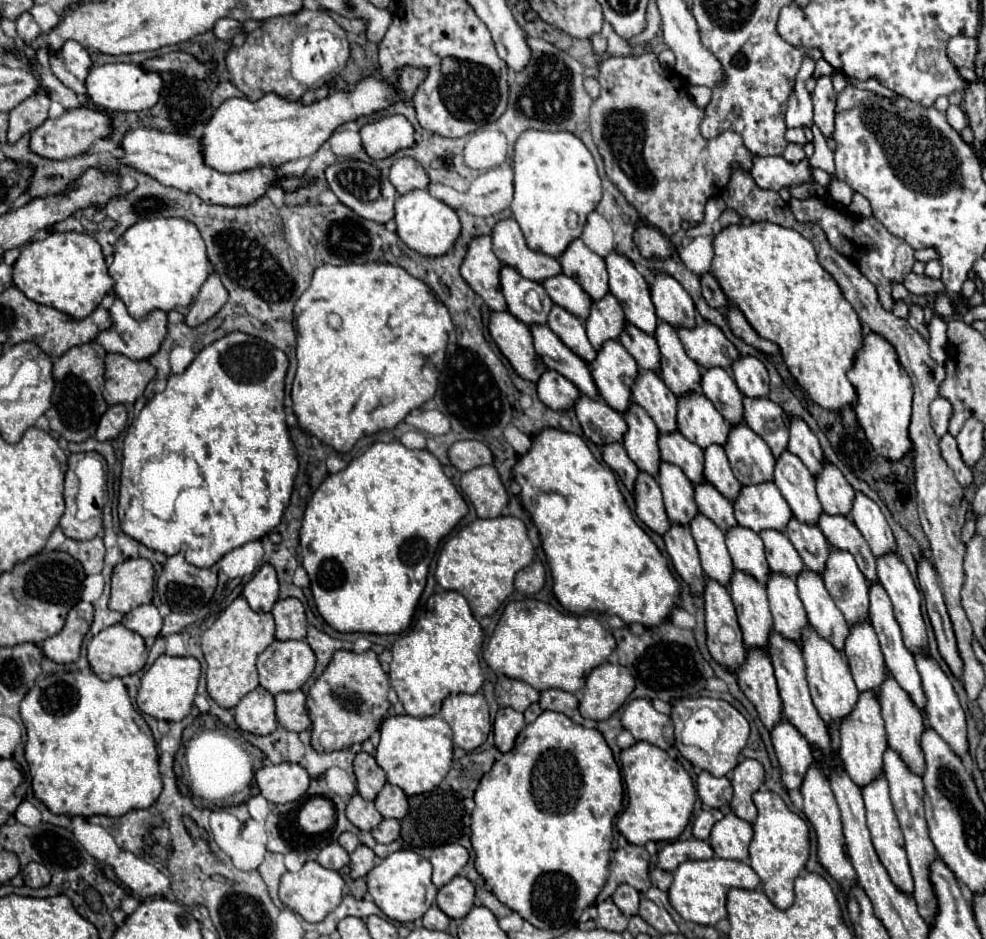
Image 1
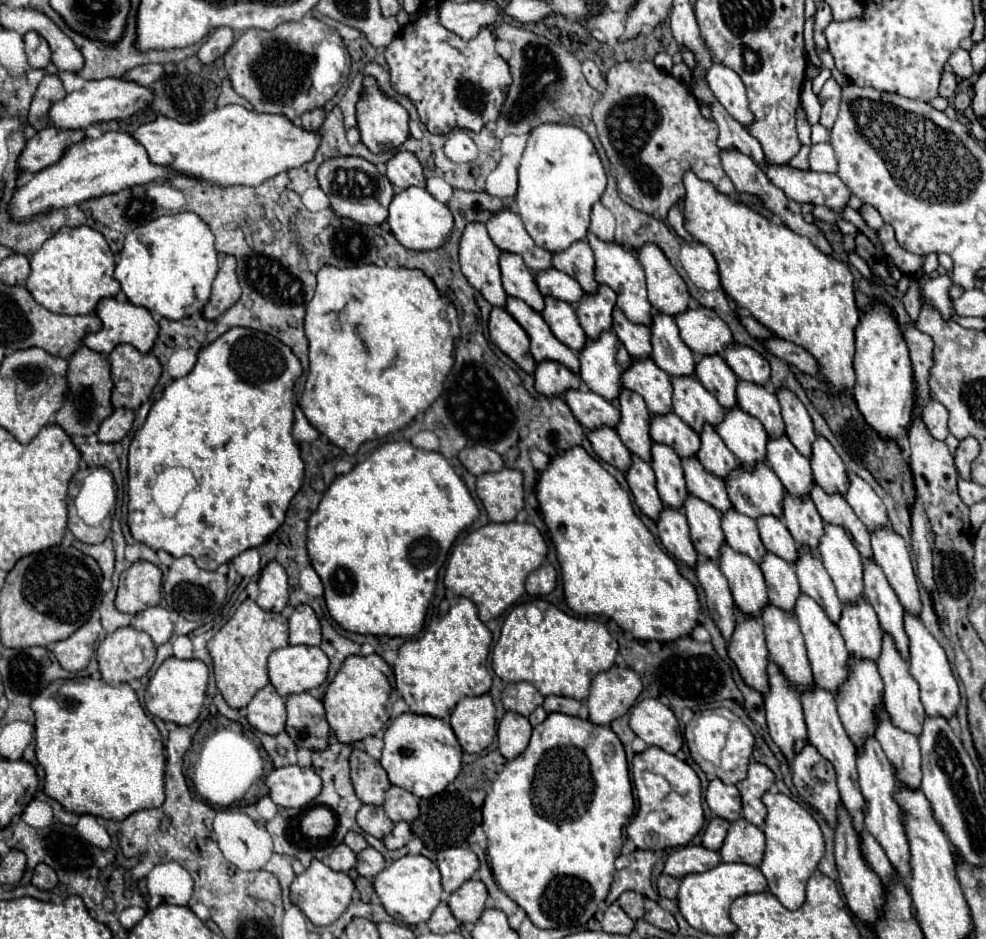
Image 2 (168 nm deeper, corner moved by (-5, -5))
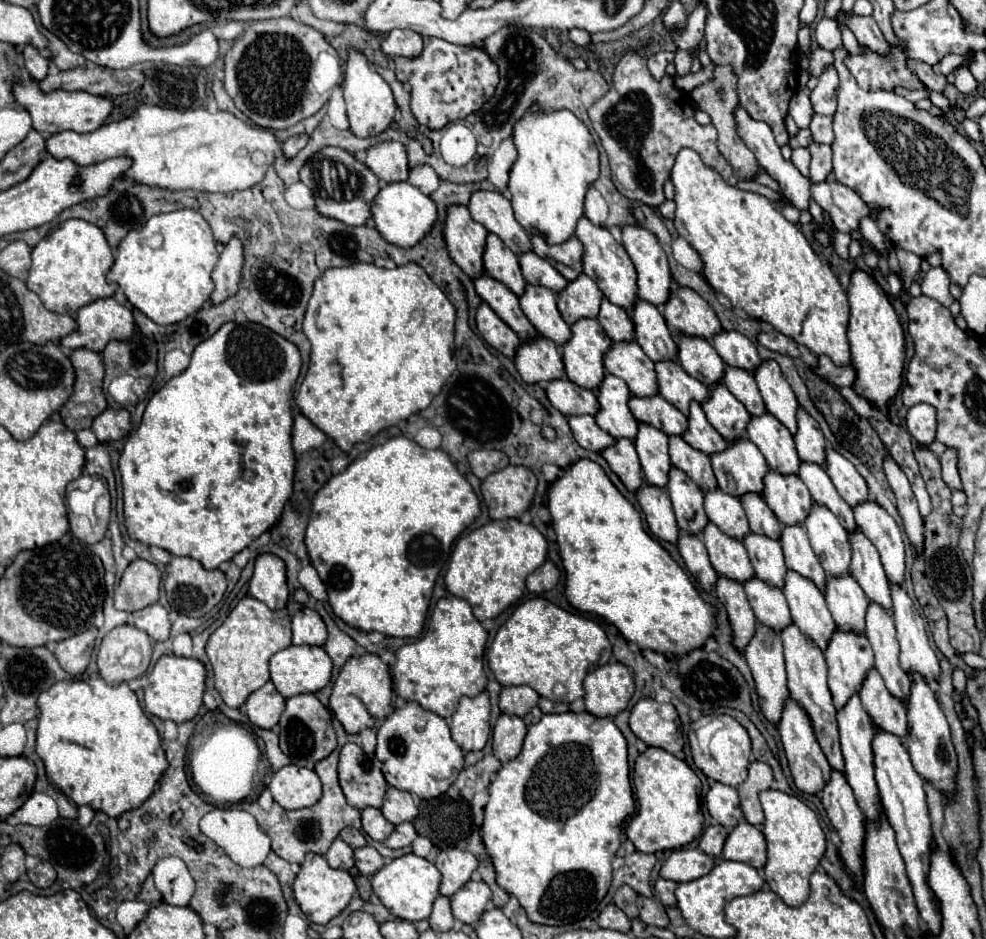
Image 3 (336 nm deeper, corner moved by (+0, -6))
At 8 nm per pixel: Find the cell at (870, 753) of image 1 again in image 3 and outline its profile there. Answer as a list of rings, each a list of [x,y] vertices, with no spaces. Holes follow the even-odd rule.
[[[837,630],[825,650],[825,660],[829,668],[829,690],[833,694],[833,704],[837,710],[841,710],[851,700],[851,696],[859,694],[869,670],[873,668],[873,650],[867,636]]]

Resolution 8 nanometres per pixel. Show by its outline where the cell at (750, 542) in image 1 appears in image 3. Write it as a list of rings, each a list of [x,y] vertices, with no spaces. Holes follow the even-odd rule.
[[[719,488],[705,494],[705,512],[723,534],[735,540],[743,540],[751,532],[741,502],[735,496],[719,492]]]

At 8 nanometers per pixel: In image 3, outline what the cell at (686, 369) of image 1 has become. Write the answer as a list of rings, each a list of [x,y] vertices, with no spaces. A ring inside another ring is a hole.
[[[637,300],[633,308],[633,324],[637,344],[653,362],[677,358],[677,340],[657,306],[647,304],[645,300]]]

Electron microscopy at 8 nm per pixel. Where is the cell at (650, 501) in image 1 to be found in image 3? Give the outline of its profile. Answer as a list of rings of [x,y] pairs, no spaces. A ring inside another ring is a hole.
[[[627,438],[617,440],[615,446],[611,446],[603,452],[603,458],[607,460],[609,468],[621,478],[621,482],[625,484],[625,488],[629,492],[637,492],[645,484],[643,472],[641,472],[641,462],[639,462],[639,456],[637,456],[631,440],[627,440]]]

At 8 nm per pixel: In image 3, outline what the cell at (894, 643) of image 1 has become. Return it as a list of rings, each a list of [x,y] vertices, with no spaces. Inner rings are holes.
[[[861,530],[849,534],[853,560],[851,560],[851,576],[859,582],[863,592],[867,594],[869,602],[879,604],[889,614],[891,610],[891,588],[889,580],[883,572],[877,548],[863,536]]]

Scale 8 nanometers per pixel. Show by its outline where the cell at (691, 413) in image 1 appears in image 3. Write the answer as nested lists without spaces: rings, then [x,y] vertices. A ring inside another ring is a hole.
[[[657,362],[655,372],[659,382],[659,394],[685,416],[689,416],[689,404],[693,400],[699,404],[709,400],[709,390],[699,380],[691,378],[679,366],[679,362]]]

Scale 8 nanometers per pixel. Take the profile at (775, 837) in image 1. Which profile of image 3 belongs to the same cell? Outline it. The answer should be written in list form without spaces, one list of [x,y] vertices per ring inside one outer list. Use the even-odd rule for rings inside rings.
[[[765,790],[759,794],[763,804],[765,822],[763,834],[767,840],[767,864],[763,866],[763,876],[769,888],[781,896],[787,906],[801,906],[809,896],[809,876],[815,872],[823,852],[825,834],[817,822],[817,816],[799,798],[783,794],[779,790]]]

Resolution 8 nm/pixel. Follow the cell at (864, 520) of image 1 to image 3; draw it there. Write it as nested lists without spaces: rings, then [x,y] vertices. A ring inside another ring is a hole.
[[[827,448],[827,466],[825,466],[829,478],[833,480],[839,496],[849,504],[849,506],[859,506],[869,500],[869,490],[863,480],[863,476],[855,470],[855,466],[839,456],[833,448]]]

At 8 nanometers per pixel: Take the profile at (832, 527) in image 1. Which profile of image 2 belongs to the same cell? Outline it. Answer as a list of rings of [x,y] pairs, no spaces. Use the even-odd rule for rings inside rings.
[[[812,483],[810,497],[816,503],[818,513],[822,515],[822,519],[826,523],[836,523],[836,525],[844,527],[848,531],[848,535],[852,537],[852,541],[854,541],[856,549],[860,551],[860,555],[862,557],[872,557],[870,533],[840,493],[826,493],[820,485]]]

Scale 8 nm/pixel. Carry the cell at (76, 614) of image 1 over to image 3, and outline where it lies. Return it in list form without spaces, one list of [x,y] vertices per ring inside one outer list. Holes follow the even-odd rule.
[[[89,628],[81,634],[75,634],[67,640],[57,642],[53,654],[59,660],[61,668],[73,676],[83,674],[91,660],[95,638],[97,638],[97,628]]]

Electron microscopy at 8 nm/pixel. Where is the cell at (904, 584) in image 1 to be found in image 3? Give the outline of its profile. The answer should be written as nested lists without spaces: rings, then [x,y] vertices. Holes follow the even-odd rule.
[[[873,500],[855,506],[853,512],[855,512],[855,522],[859,530],[879,550],[887,580],[891,584],[901,586],[903,576],[905,576],[905,556],[903,556],[903,536],[901,536],[899,526]]]

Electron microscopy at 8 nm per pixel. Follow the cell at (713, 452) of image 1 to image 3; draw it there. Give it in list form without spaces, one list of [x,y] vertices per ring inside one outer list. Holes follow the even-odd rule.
[[[691,402],[689,428],[683,434],[683,440],[707,456],[723,452],[729,446],[727,440],[723,440],[723,436],[719,436],[719,432],[715,432],[715,428],[707,422],[703,408],[695,402]]]

